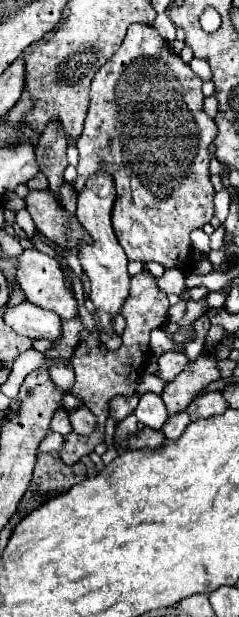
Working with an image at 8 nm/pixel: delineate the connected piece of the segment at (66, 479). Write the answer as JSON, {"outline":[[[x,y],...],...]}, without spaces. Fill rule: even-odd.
{"outline":[[[49,452],[49,454],[39,454],[35,470],[33,470],[33,480],[31,484],[41,486],[39,492],[43,490],[51,490],[51,492],[67,492],[73,484],[83,482],[85,476],[85,464],[77,462],[73,466],[65,466],[59,460],[57,452]]]}

